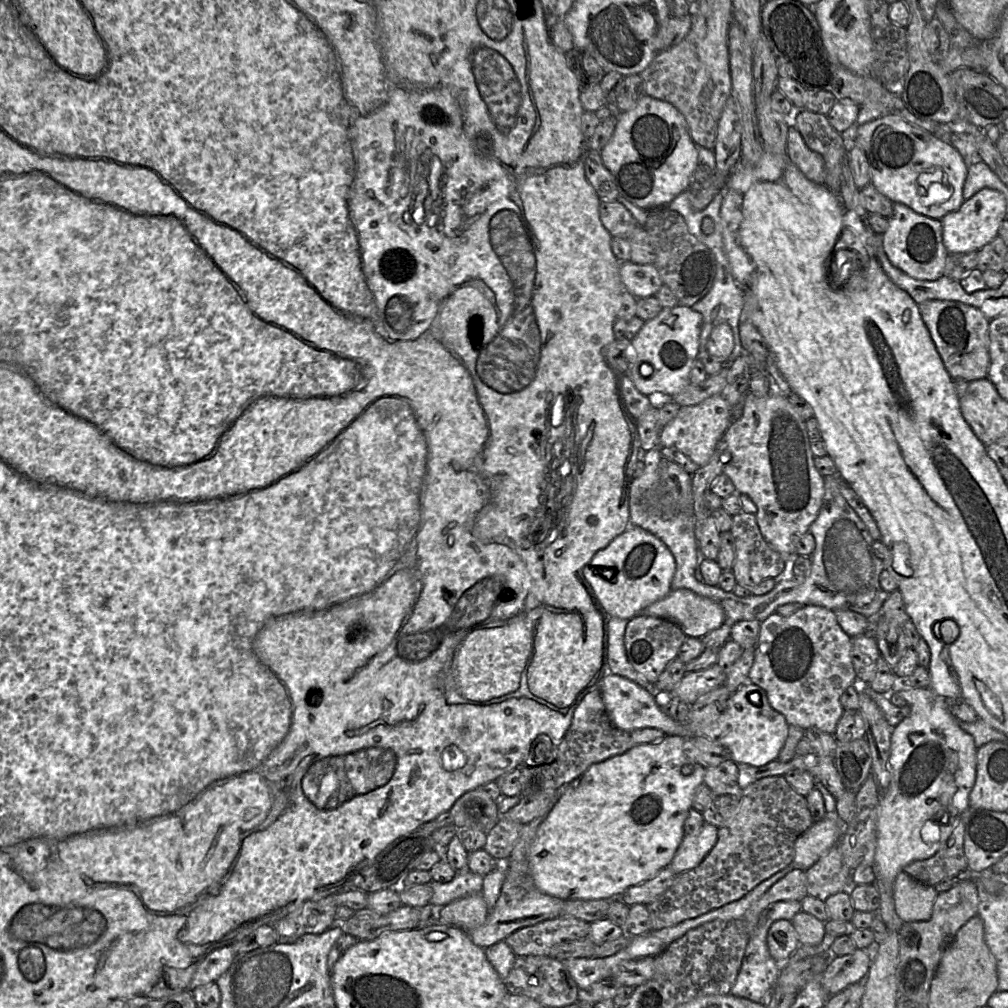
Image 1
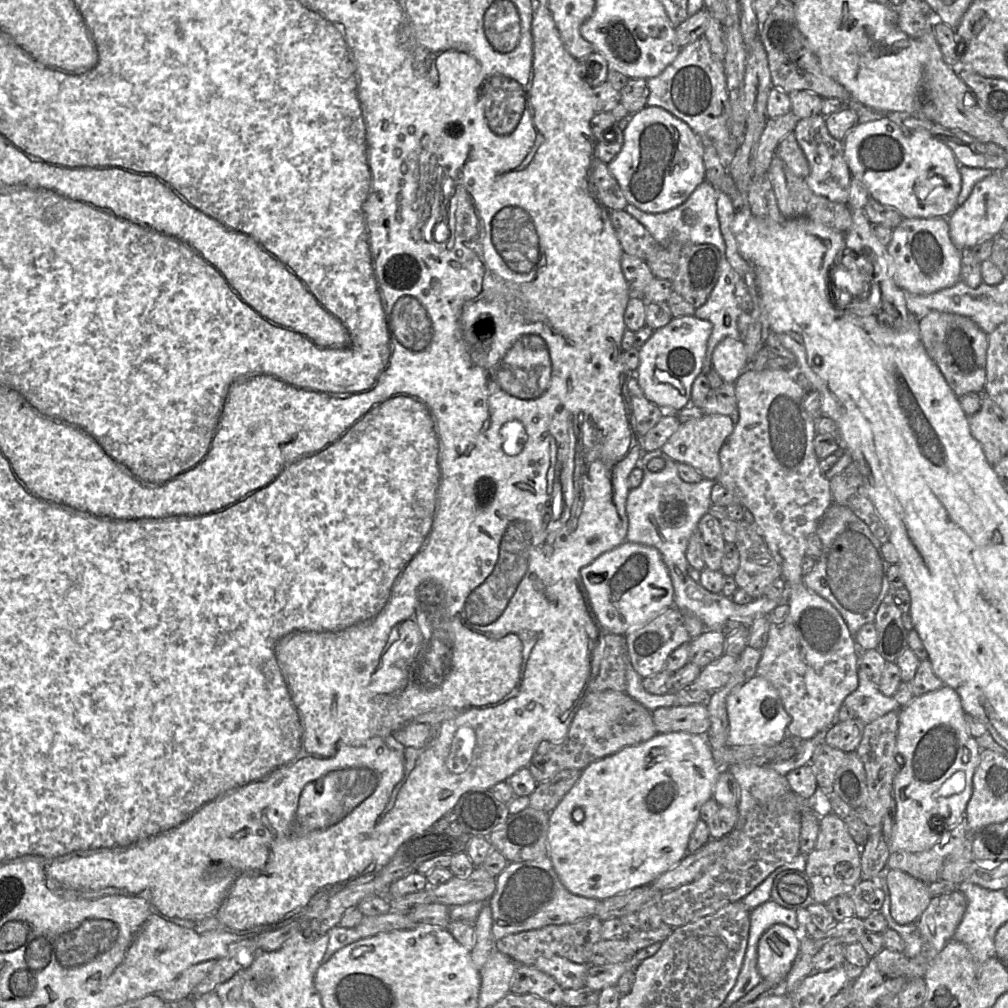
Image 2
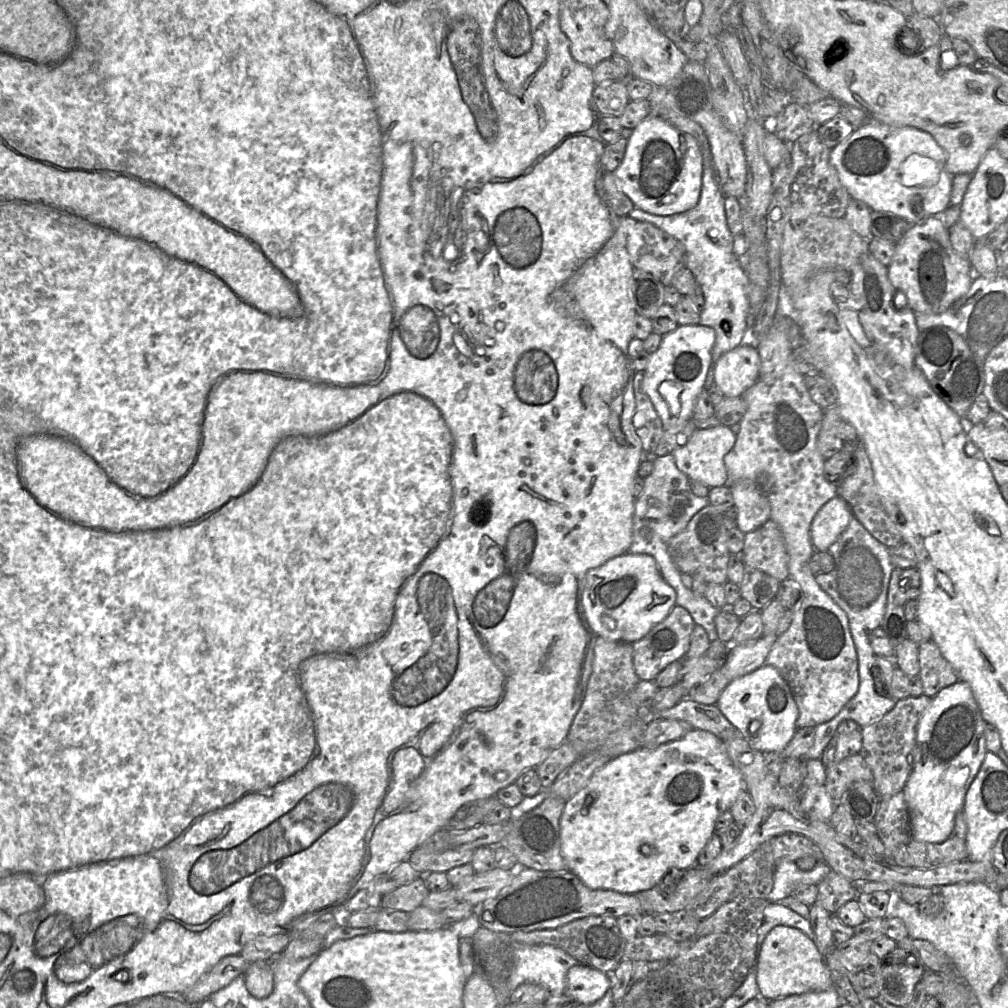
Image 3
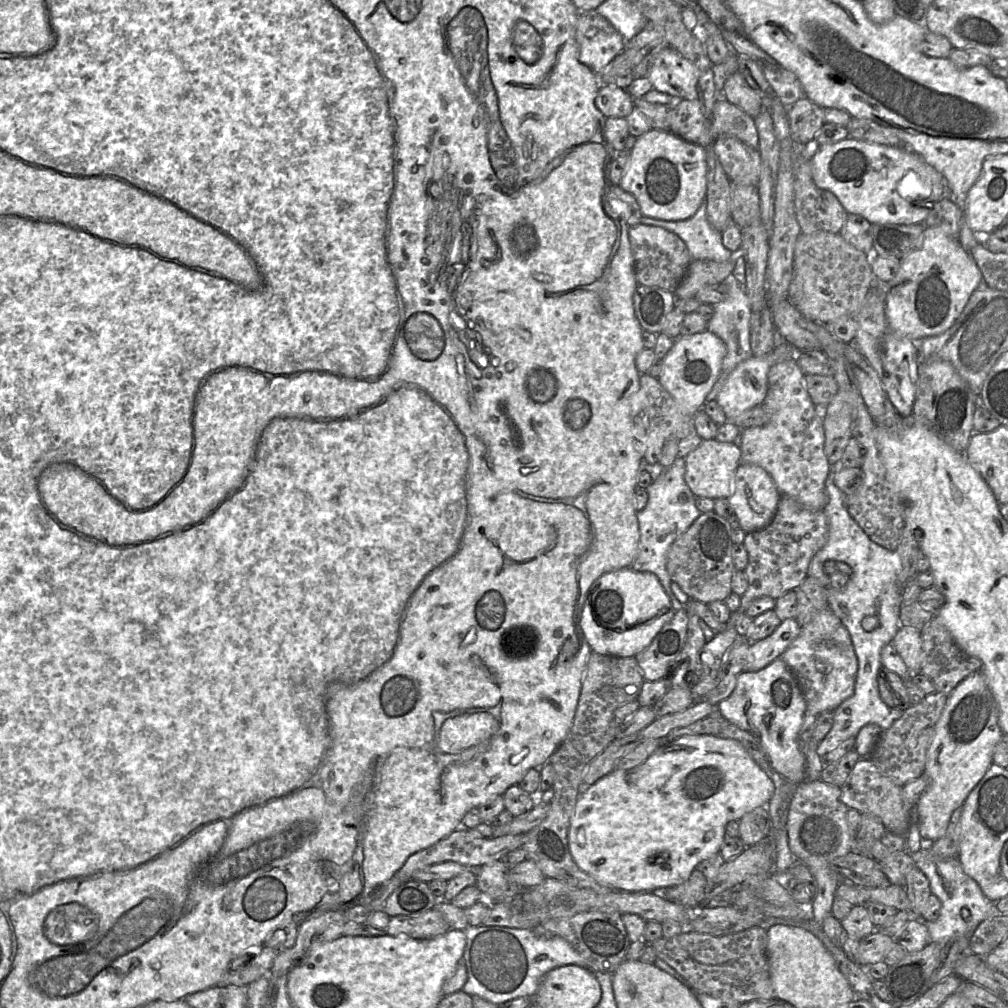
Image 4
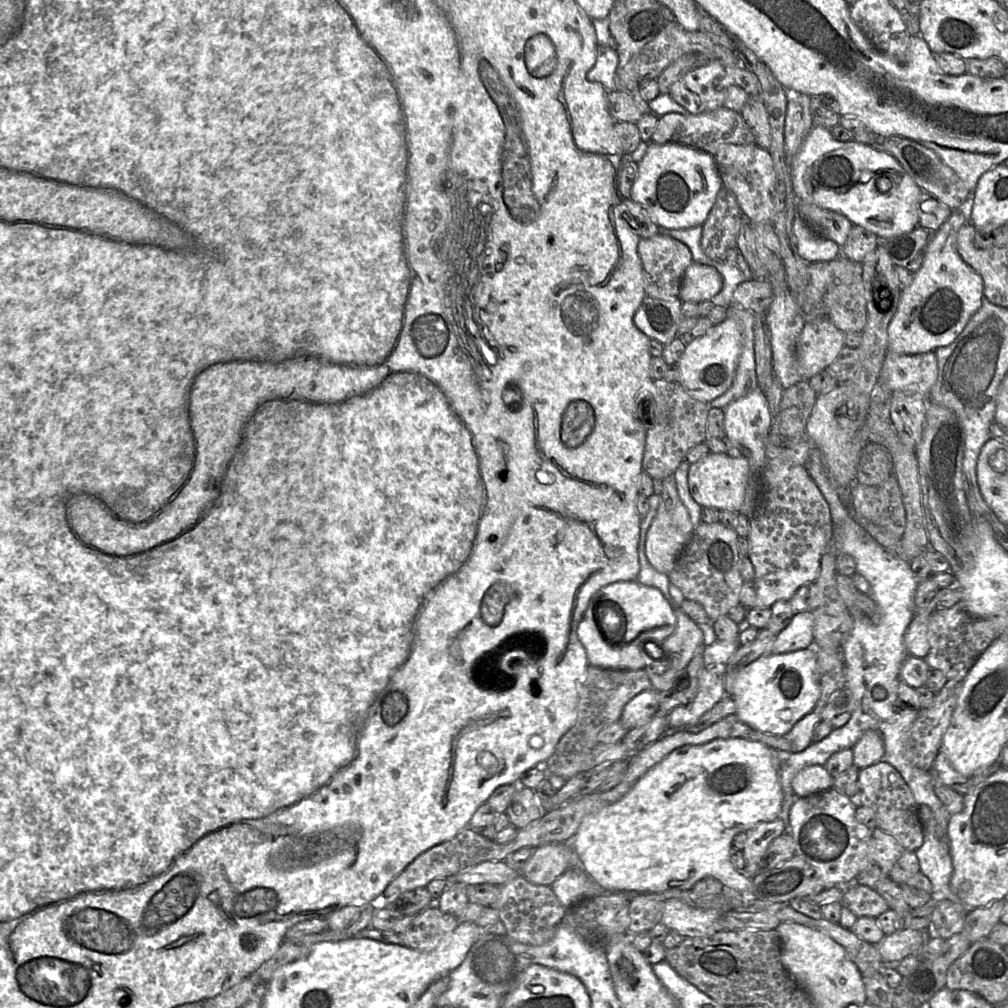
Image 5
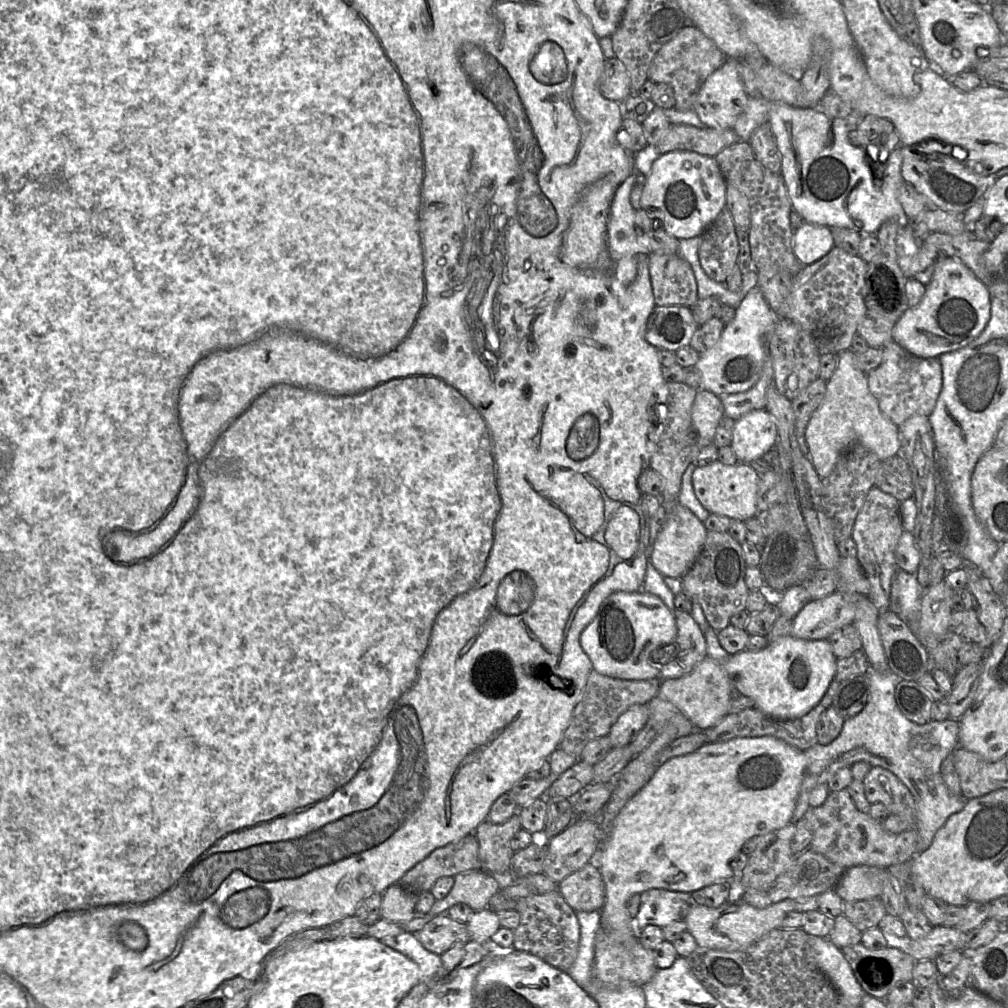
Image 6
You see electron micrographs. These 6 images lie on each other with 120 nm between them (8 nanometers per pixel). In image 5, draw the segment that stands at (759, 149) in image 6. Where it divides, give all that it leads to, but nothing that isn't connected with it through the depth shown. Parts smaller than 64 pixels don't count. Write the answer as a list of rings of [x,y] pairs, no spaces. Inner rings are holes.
[[[749,97],[740,113],[755,136],[755,144],[768,151],[772,136],[767,111],[762,100]]]

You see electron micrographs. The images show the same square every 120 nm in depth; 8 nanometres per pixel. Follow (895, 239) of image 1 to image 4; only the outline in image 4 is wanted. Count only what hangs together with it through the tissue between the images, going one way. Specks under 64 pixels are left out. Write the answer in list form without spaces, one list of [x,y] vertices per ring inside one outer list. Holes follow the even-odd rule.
[[[926,226],[919,246],[900,260],[898,273],[888,282],[885,298],[888,331],[915,342],[942,334],[953,325],[972,293],[982,283],[979,268],[959,240],[941,228]]]

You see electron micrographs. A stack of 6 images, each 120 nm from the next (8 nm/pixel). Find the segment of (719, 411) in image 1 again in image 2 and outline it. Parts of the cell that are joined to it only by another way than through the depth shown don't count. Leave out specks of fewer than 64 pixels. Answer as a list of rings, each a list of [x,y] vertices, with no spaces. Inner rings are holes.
[[[713,414],[681,423],[678,430],[662,446],[662,451],[675,462],[692,466],[703,478],[716,481],[721,471],[719,451],[726,438],[733,432],[730,416]]]

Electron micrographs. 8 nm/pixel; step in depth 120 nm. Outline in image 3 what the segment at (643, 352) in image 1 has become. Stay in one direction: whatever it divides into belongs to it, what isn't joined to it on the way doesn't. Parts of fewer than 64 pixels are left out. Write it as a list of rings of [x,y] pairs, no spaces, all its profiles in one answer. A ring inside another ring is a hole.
[[[701,324],[678,325],[674,331],[664,335],[659,348],[648,355],[647,367],[644,370],[643,388],[662,420],[664,432],[677,433],[692,418],[695,400],[702,390],[706,390],[704,384],[712,361],[712,349],[715,340],[716,332],[709,326]]]

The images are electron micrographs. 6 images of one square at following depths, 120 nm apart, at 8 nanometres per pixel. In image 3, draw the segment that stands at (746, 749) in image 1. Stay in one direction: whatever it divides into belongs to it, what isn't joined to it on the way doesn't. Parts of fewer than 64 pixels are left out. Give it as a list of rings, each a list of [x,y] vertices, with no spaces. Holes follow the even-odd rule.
[[[771,665],[736,678],[723,690],[717,707],[748,742],[764,754],[782,751],[795,733],[798,708],[786,681]]]

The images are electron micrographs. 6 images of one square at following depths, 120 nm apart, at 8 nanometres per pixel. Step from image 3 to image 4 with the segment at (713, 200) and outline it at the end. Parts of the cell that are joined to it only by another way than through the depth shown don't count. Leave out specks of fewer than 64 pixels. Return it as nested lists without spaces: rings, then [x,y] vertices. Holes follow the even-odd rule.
[[[706,199],[688,219],[664,221],[643,215],[640,223],[662,227],[677,234],[686,243],[692,260],[736,261],[736,255],[723,244],[722,232],[713,228],[708,221]],[[732,274],[729,275],[721,285],[726,285],[727,291],[722,301],[711,304],[714,307],[714,315],[708,321],[707,331],[716,334],[723,340],[726,346],[726,354],[722,361],[720,376],[707,395],[707,401],[717,400],[717,396],[725,384],[729,373],[732,372],[738,364],[753,356],[750,344],[750,317],[752,308],[745,286],[739,283]]]

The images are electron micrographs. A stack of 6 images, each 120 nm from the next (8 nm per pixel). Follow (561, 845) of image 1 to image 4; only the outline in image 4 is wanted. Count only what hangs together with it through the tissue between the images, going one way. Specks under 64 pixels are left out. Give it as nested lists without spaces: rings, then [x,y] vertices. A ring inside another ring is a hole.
[[[685,735],[659,747],[648,759],[632,769],[615,769],[579,795],[568,828],[568,846],[578,867],[602,886],[624,892],[650,892],[663,896],[665,889],[685,882],[703,860],[718,854],[725,838],[728,822],[739,820],[755,808],[766,806],[774,794],[775,786],[770,776],[752,759],[745,747],[737,740],[719,735]]]

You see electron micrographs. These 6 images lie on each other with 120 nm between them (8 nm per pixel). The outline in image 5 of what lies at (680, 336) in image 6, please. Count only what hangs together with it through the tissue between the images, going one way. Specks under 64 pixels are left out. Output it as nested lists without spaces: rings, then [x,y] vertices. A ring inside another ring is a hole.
[[[646,295],[634,314],[634,324],[651,340],[668,345],[678,337],[682,303],[680,299],[667,301]]]

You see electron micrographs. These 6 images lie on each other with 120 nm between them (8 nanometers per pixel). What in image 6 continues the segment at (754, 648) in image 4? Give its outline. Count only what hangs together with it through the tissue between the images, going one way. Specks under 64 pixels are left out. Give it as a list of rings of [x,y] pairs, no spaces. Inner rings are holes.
[[[842,591],[811,600],[793,618],[791,634],[804,640],[826,640],[836,630],[853,624],[855,608]]]

